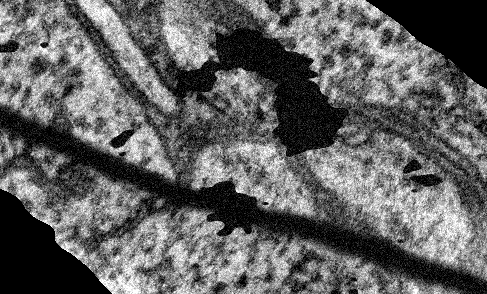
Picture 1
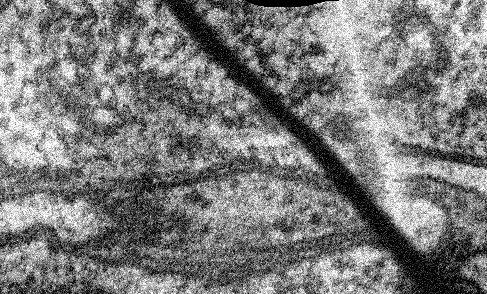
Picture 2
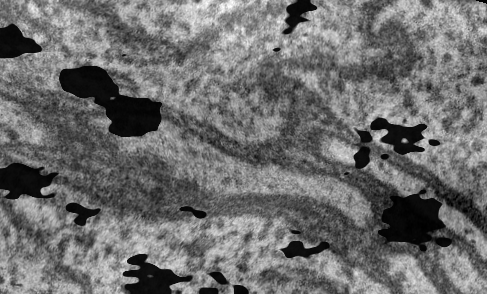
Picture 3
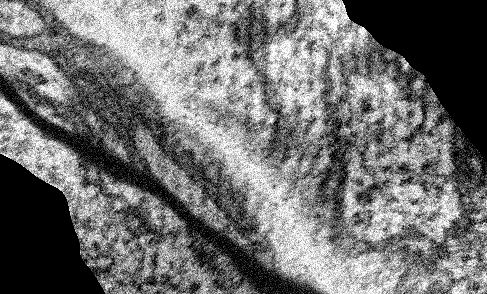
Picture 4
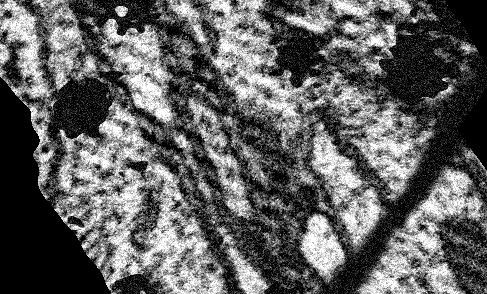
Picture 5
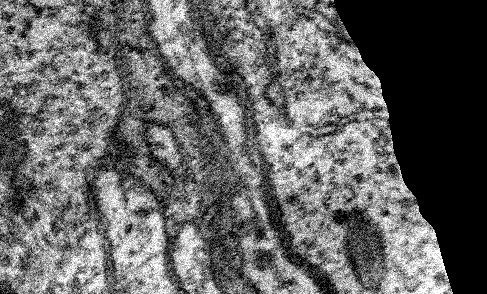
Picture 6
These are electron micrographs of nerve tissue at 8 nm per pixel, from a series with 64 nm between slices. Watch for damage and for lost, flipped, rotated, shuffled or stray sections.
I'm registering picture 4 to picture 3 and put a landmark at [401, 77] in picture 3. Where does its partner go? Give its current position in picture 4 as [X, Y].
[224, 8]

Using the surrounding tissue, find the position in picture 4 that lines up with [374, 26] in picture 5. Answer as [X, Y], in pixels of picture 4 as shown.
[407, 168]

